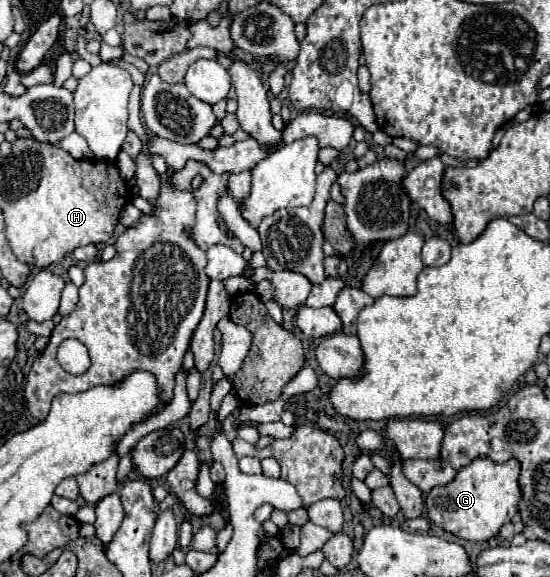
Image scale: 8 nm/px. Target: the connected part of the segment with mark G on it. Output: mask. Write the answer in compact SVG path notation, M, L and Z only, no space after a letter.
M486 457L474 459L470 465L458 471L452 483L444 487L434 487L426 495L426 513L432 523L460 539L488 541L502 529L502 525L510 523L512 517L518 513L518 475L520 463L516 459L510 459L506 463L494 463Z

